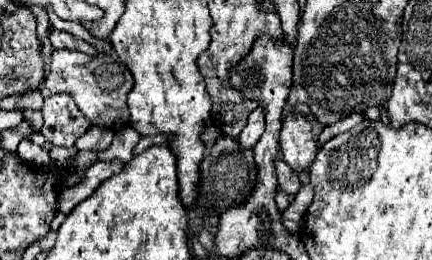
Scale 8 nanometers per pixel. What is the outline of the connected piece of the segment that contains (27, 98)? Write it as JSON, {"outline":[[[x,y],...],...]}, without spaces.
{"outline":[[[33,90],[29,94],[25,94],[19,102],[17,102],[17,110],[41,110],[43,106],[43,96],[39,90]]]}

